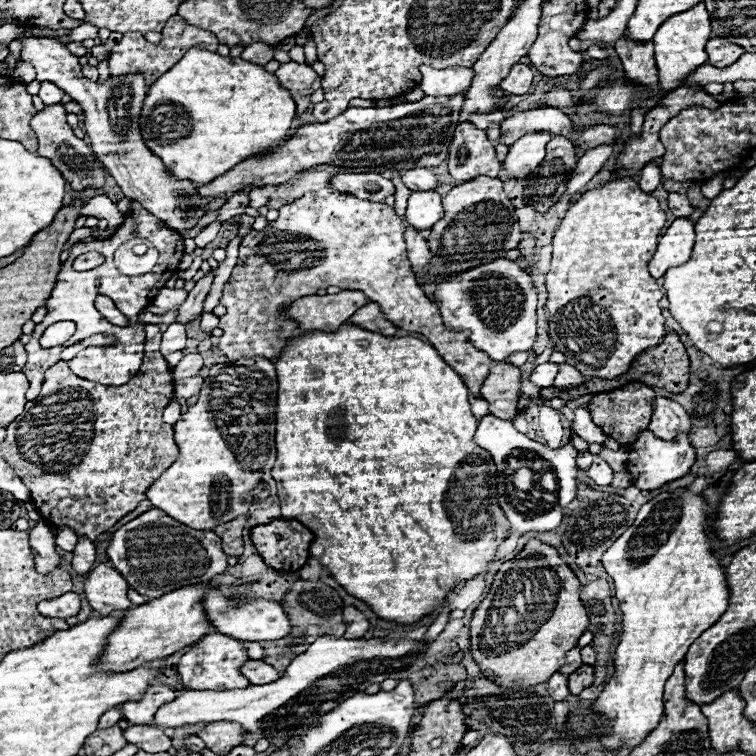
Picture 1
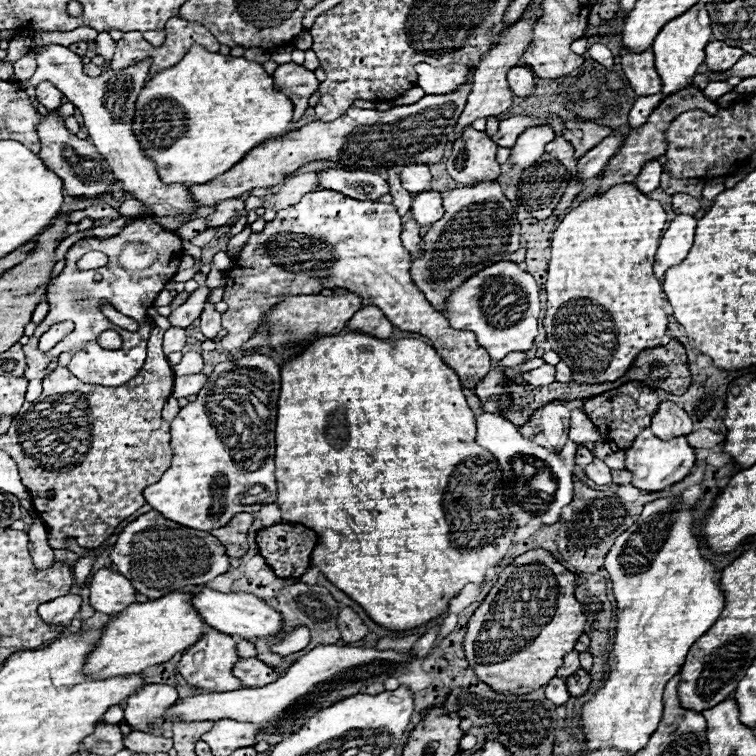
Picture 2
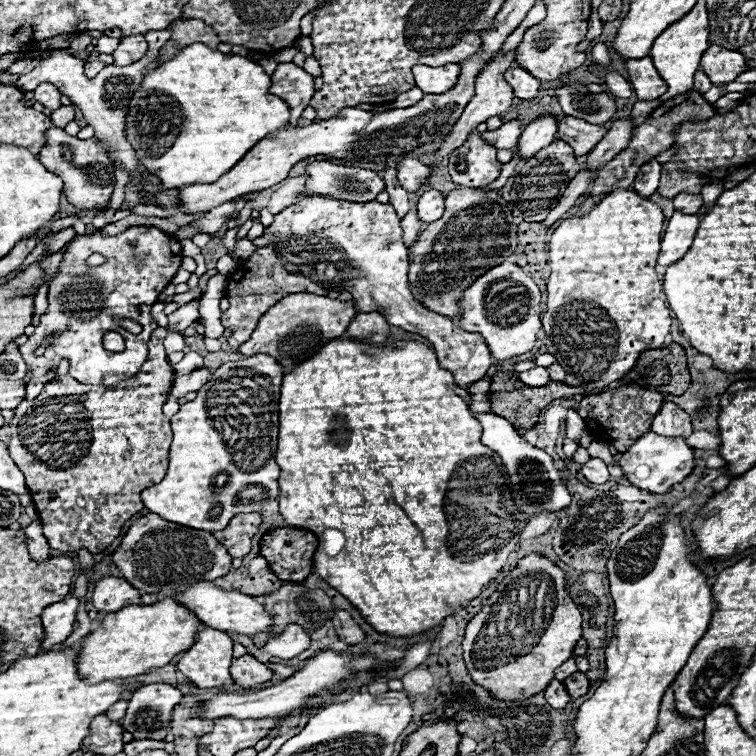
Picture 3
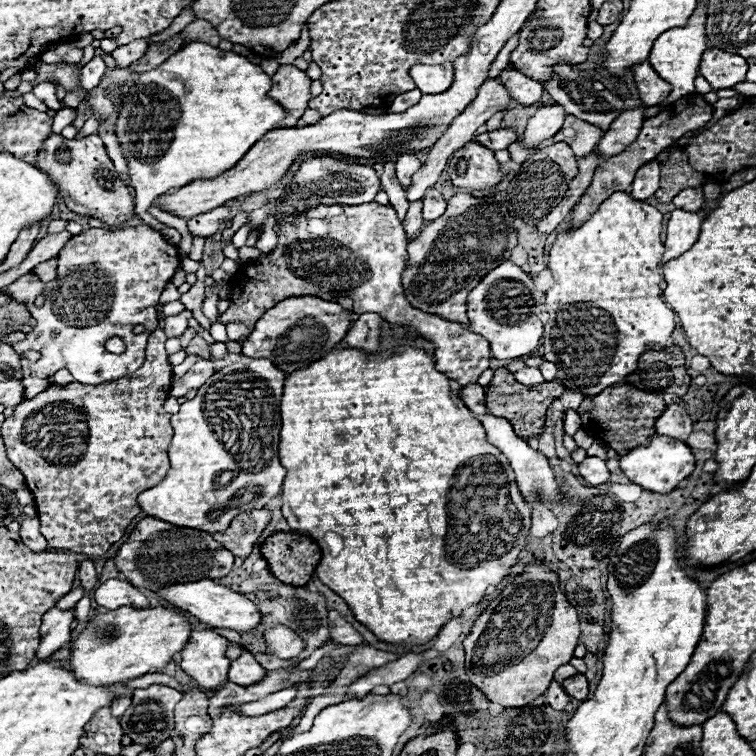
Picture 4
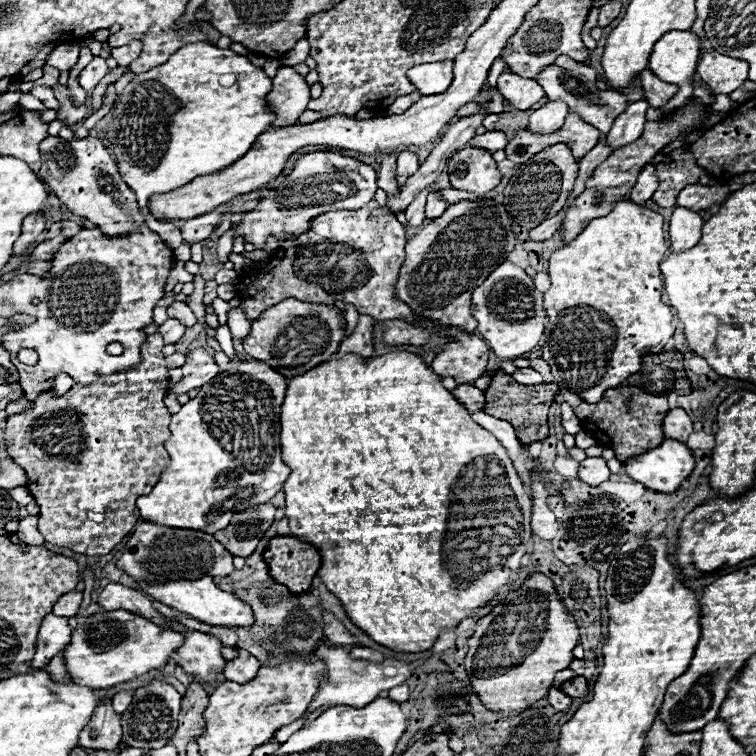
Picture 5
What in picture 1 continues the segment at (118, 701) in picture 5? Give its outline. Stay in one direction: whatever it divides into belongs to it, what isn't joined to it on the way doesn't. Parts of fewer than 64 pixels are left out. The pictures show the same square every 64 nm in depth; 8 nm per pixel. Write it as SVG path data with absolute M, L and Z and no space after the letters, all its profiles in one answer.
M120 708L108 710L108 712L106 712L106 714L100 718L100 722L98 722L98 728L100 728L100 730L104 730L104 728L112 728L112 726L114 726L114 724L118 724L122 718L124 718L124 716L122 716Z

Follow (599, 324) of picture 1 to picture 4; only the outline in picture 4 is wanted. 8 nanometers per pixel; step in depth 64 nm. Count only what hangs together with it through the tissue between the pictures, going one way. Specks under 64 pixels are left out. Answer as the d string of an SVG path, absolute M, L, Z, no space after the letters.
M614 192L582 226L558 232L548 262L554 284L546 292L548 322L544 326L544 338L548 342L544 342L544 358L564 370L558 376L560 384L584 396L596 396L632 374L640 354L664 348L674 330L674 312L660 296L662 274L656 268L662 254L662 212L644 200L632 198L628 192Z

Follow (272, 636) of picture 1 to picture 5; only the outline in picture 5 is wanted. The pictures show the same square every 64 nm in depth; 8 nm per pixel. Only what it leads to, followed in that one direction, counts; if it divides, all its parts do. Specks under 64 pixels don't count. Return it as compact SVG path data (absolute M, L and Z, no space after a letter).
M204 576L200 580L186 580L186 582L168 582L168 584L146 584L142 582L140 588L150 594L154 600L176 608L188 616L192 616L194 620L200 620L204 624L210 626L228 626L228 628L248 628L254 624L254 614L250 604L246 604L244 600L240 600L238 596L234 596L232 592L224 592L220 590L214 580L210 576Z

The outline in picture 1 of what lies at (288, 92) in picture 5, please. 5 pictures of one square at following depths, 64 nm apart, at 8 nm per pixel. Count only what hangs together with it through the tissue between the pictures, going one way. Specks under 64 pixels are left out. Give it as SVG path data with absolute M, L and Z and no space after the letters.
M288 62L280 64L280 68L274 74L280 80L280 84L284 84L284 88L292 92L298 114L306 112L306 108L310 106L310 96L322 86L322 78L312 70L312 66Z

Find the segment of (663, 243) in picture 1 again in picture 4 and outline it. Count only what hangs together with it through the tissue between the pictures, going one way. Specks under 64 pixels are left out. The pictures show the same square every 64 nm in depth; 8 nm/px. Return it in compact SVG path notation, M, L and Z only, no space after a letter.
M684 210L672 212L668 220L668 232L664 242L666 252L662 256L662 264L674 260L676 256L692 248L692 244L696 242L696 236L700 234L700 224L702 224L702 218L694 212L684 212Z

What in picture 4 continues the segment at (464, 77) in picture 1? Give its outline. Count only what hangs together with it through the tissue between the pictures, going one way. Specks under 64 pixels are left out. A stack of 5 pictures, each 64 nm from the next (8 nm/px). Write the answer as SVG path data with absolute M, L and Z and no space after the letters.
M444 62L438 66L414 64L410 68L410 76L414 78L420 92L440 94L440 92L446 92L454 82L454 64L452 62Z

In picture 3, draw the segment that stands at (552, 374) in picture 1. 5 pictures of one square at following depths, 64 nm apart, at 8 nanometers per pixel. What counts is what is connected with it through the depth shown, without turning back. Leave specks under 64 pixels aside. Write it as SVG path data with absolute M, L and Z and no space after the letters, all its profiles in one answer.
M536 366L528 372L520 372L518 378L526 384L526 386L544 386L550 382L550 374L548 374L548 368L544 366Z

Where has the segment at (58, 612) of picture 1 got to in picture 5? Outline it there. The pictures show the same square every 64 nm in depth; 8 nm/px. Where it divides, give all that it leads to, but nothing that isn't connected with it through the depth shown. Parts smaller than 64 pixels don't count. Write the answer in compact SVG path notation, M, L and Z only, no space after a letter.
M46 614L40 626L38 646L32 658L32 668L44 668L52 656L64 650L64 646L70 642L70 636L72 636L72 628L68 626L66 616Z

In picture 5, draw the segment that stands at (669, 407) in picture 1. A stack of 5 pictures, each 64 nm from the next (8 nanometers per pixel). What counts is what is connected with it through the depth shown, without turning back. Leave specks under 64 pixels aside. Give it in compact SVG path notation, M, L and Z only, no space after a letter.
M672 408L668 410L664 418L664 436L674 438L678 442L686 442L688 436L692 434L692 420L682 408Z

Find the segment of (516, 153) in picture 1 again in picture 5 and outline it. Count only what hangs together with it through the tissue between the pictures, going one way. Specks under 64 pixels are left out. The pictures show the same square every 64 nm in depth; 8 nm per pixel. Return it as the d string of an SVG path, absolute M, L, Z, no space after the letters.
M560 100L548 102L542 108L534 110L528 122L528 132L532 134L552 134L562 128L564 118L568 116L568 106Z

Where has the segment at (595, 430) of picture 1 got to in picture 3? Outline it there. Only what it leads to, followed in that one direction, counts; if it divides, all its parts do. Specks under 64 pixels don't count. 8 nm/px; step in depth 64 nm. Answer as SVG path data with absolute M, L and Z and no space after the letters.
M568 410L568 418L566 418L566 422L568 422L568 426L566 426L566 434L568 434L568 438L572 438L572 440L578 440L578 438L582 438L582 436L586 436L588 434L588 424L584 422L584 418L576 412L576 410Z

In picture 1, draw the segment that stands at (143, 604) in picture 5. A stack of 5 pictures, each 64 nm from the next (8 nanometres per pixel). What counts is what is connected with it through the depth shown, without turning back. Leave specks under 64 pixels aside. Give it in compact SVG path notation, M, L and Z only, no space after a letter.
M98 564L84 576L84 594L100 616L112 614L116 610L126 610L130 600L126 596L128 582L108 564Z

